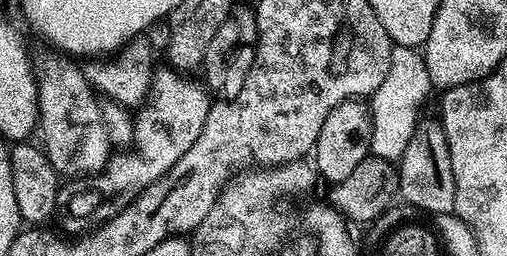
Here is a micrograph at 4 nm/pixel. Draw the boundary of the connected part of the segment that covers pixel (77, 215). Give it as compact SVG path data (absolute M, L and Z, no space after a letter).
M162 68L156 69L151 76L151 86L147 89L146 97L143 99L141 105L138 107L137 113L134 115L134 141L133 149L135 148L135 154L125 154L129 152L115 152L107 160L106 166L103 167L98 173L90 176L79 176L74 180L67 180L60 185L59 191L57 192L57 204L55 205L54 217L59 218L58 229L60 231L66 232L71 236L78 236L80 234L85 234L89 230L94 230L97 226L102 226L112 214L118 212L118 210L123 209L136 194L142 192L145 188L149 188L149 184L153 184L161 176L165 176L169 172L169 168L173 168L173 164L177 164L177 160L181 160L181 156L185 156L185 152L189 152L189 148L193 148L193 140L197 140L197 136L201 136L201 128L205 128L205 116L209 116L209 108L213 101L212 95L209 93L206 85L202 81L196 80L194 82L194 77L188 76L186 73L180 72L174 68L166 68L167 70L162 70Z

